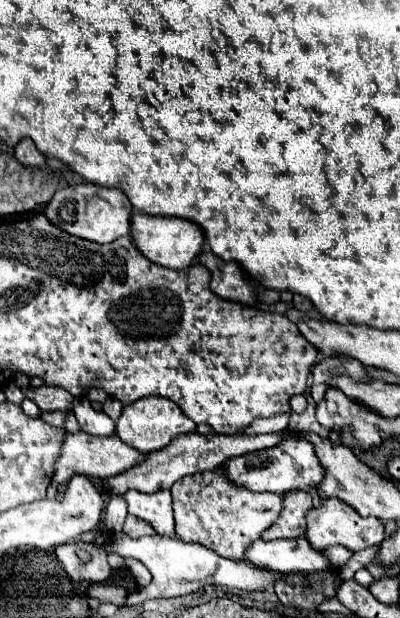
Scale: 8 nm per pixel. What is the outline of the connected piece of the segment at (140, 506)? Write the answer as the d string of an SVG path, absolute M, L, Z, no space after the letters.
M129 489L127 493L123 493L123 499L127 501L129 515L147 521L159 535L167 535L167 537L175 535L171 493L167 489L161 489L151 495Z

